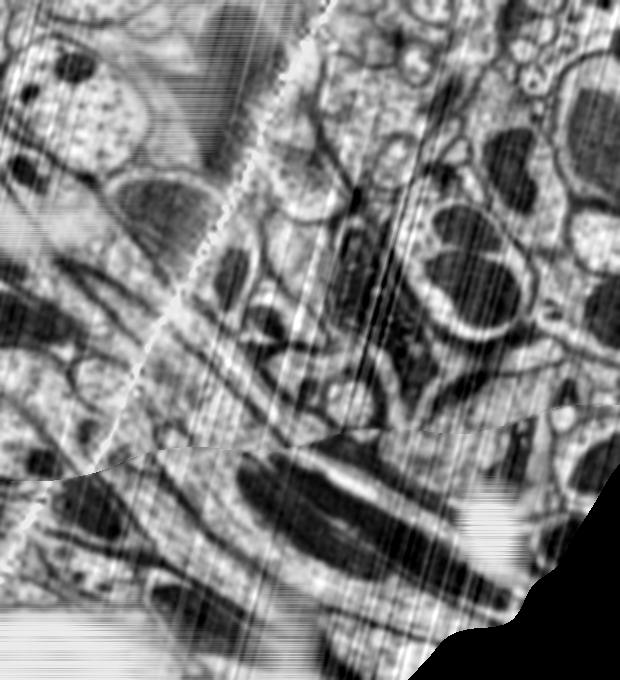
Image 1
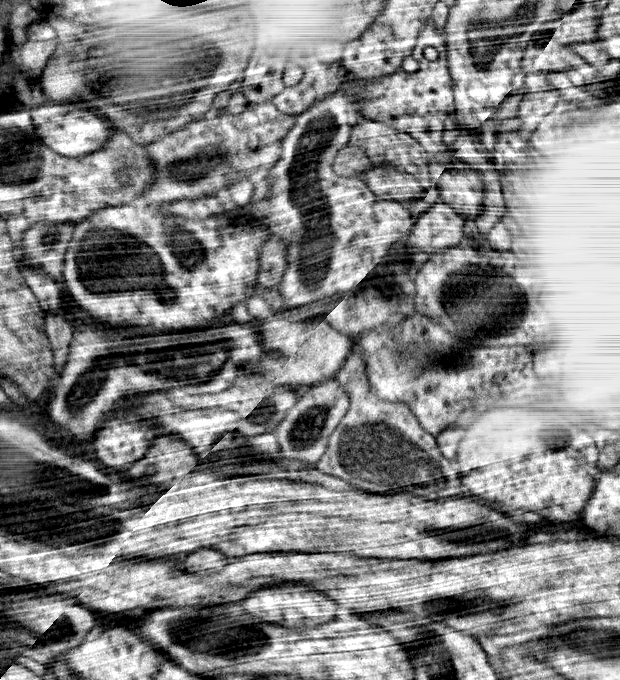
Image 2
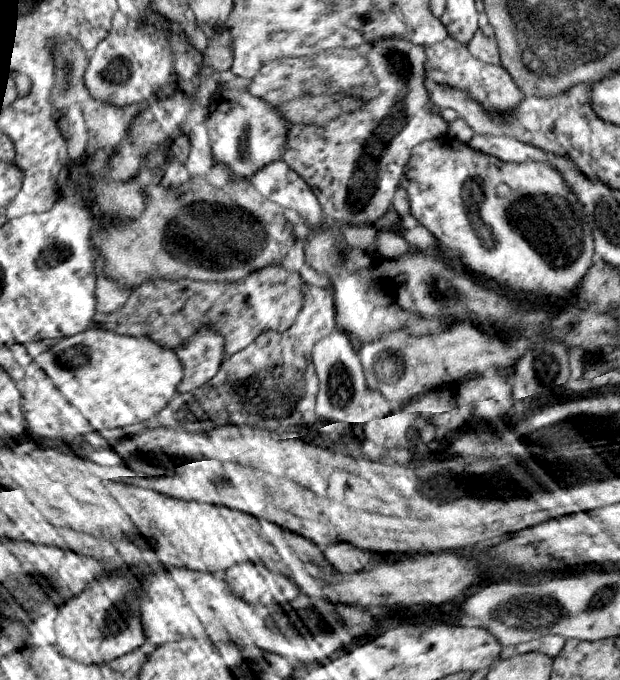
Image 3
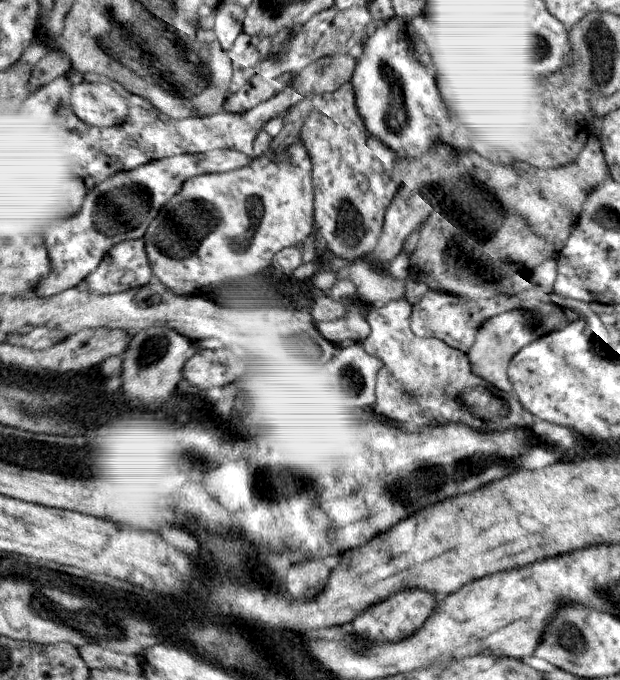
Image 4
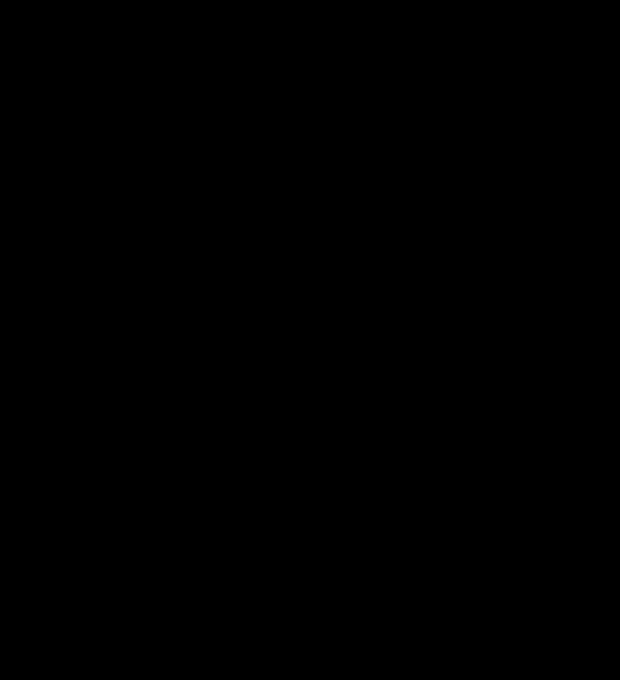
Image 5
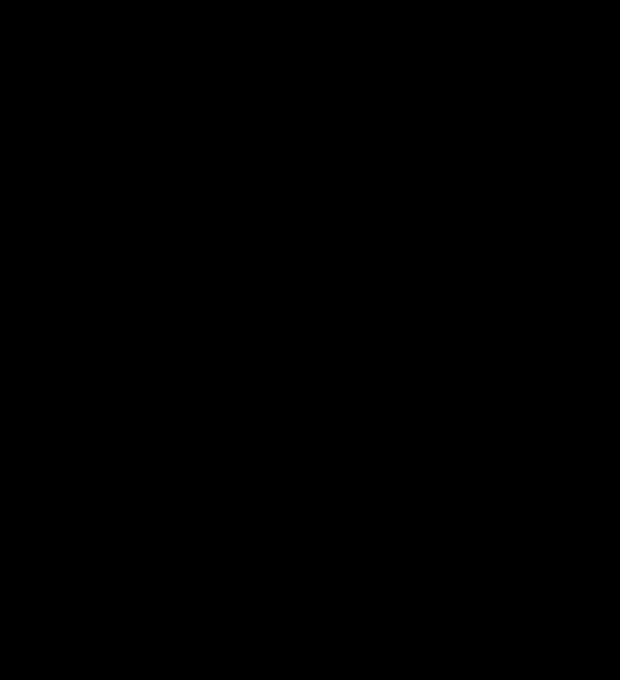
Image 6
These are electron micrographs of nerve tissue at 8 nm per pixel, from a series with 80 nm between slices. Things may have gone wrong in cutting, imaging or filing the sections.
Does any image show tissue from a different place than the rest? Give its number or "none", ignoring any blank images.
none

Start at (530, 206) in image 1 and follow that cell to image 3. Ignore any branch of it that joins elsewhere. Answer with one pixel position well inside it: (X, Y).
(449, 63)

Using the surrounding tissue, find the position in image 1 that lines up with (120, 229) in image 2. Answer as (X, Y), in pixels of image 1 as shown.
(497, 267)

